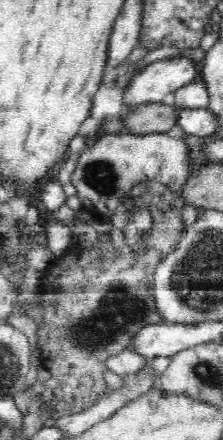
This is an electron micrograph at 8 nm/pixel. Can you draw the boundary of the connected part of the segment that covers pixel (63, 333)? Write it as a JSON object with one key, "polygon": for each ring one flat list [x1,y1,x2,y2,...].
{"polygon":[[145,182,135,186,133,204,147,208,152,214,152,226,144,235,148,239,146,250,137,260,122,259,119,253,110,245,110,239,101,236,101,241,93,247,81,247,79,243,71,243,67,250,49,263,41,272,43,284,42,309,43,322,37,326,37,343,39,344,40,364,46,368,60,385,54,391,55,404,51,407,51,415,60,417,87,410,93,406,106,390,103,374,108,368,105,360,109,356,121,354,127,350,128,342,139,328,147,324,159,324,163,318,158,314,153,294,153,271,159,261,168,255,180,242,180,236,187,225,181,218,181,209,186,200,181,195,171,192,167,187,157,182]]}

